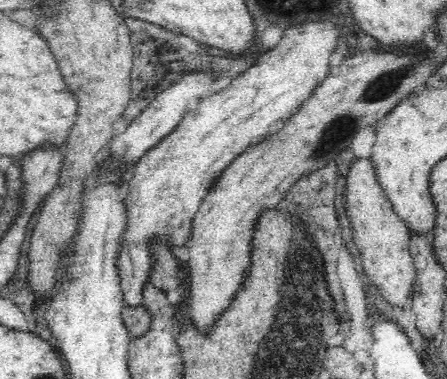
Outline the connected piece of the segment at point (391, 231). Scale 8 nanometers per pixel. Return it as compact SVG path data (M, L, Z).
M358 159L346 174L347 205L344 218L351 220L353 241L361 254L364 272L380 291L384 300L405 309L413 302L417 270L409 246L410 229L391 207L374 178L368 159Z

